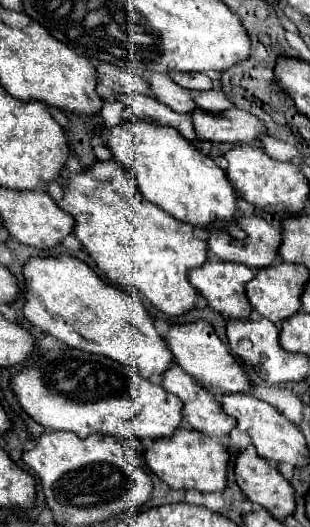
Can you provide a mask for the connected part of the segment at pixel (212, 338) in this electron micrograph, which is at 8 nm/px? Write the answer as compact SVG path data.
M196 321L196 323L186 323L186 325L172 325L168 333L164 335L170 351L174 353L174 361L188 373L192 375L206 391L212 391L218 399L222 395L230 393L250 393L252 383L244 367L238 363L238 359L226 349L226 345L220 341L216 335L214 327L206 321Z

